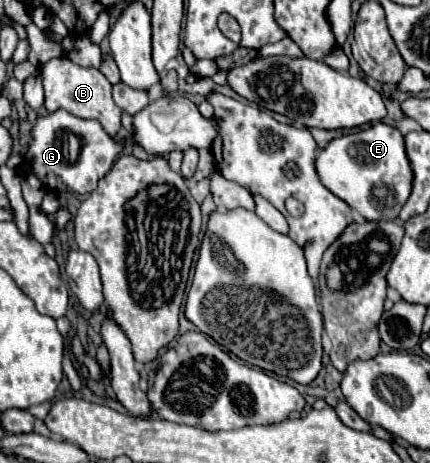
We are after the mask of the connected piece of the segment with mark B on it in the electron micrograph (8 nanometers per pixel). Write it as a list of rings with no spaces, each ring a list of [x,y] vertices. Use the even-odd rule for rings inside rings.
[[[53,58],[47,64],[39,68],[43,76],[43,86],[45,86],[45,108],[47,112],[55,112],[57,108],[67,110],[73,116],[81,118],[95,118],[101,122],[105,132],[109,136],[117,136],[121,130],[121,110],[113,102],[111,96],[111,84],[109,80],[95,68],[81,68],[73,64],[69,58]]]

